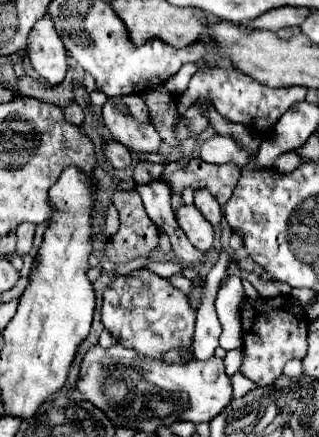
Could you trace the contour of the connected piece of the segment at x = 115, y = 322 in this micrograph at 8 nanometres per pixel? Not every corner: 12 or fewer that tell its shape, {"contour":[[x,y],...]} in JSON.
{"contour":[[147,268],[105,288],[117,344],[195,360],[187,294]]}

